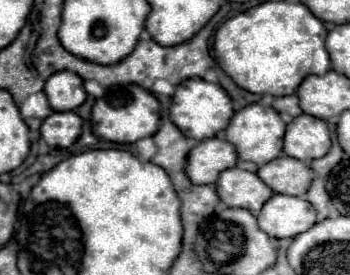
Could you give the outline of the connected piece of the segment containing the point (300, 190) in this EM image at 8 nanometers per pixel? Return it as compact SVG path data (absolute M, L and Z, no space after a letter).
M286 155L276 157L274 161L258 169L258 177L274 191L284 195L304 195L312 183L312 171L298 159Z

